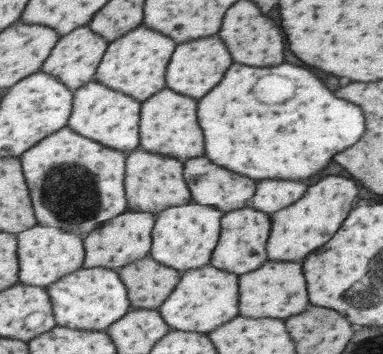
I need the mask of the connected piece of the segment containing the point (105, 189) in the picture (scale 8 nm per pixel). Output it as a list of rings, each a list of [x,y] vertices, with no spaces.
[[[66,127],[45,137],[39,144],[24,152],[21,158],[40,225],[56,225],[85,238],[99,228],[100,224],[128,210],[127,154],[123,151],[92,141]]]

